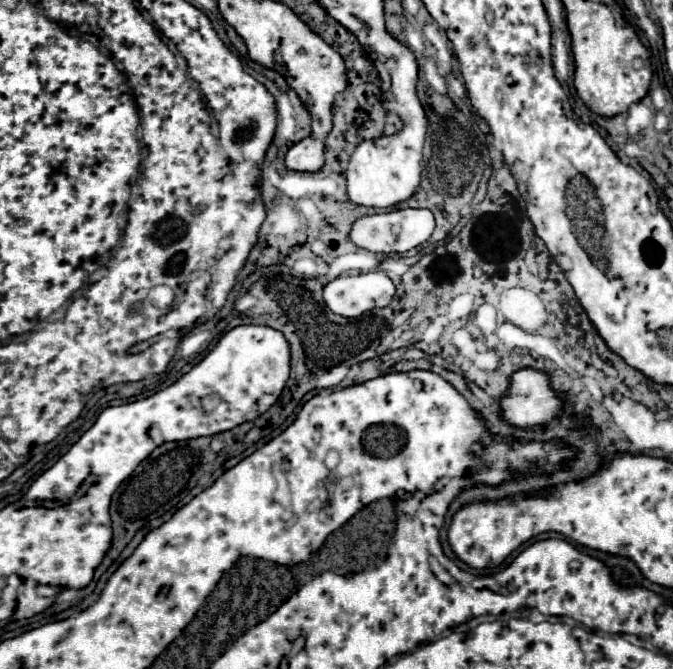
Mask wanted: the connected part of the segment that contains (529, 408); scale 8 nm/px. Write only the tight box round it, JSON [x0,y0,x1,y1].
[502,369,562,429]

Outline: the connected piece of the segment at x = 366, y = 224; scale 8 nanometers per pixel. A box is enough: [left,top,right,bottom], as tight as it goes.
[350,209,434,253]

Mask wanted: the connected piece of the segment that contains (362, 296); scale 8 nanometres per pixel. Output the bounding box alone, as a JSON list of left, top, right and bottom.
[324,271,396,317]

